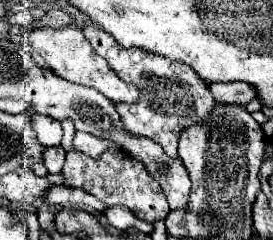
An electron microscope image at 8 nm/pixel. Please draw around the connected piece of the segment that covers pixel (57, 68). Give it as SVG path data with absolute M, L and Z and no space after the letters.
M69 25L63 29L49 29L49 27L33 29L33 31L25 33L25 41L29 45L29 51L39 55L43 59L43 63L55 75L59 75L71 83L93 87L93 89L101 91L105 97L109 97L113 103L135 103L135 101L139 101L139 97L141 97L139 87L121 81L119 75L109 67L109 63L101 55L95 53L95 49L85 39L85 35L79 27Z

